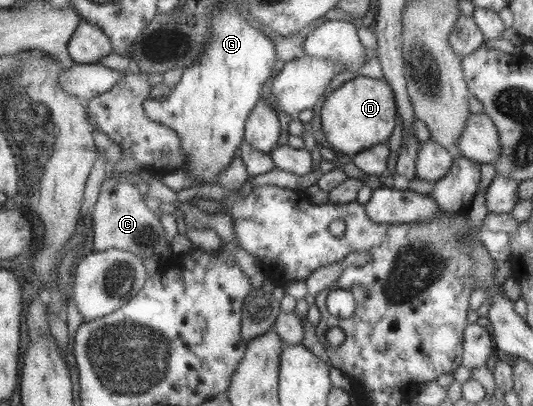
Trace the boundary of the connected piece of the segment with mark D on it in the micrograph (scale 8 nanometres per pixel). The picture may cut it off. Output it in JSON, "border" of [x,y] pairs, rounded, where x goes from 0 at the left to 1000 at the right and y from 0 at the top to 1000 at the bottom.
{"border":[[[657,190],[653,200],[645,200],[625,222],[614,224],[608,234],[608,244],[608,256],[604,259],[604,268],[600,268],[602,318],[606,320],[623,372],[647,397],[653,397],[659,384],[687,365],[702,362],[709,350],[724,347],[735,325],[735,315],[739,315],[739,296],[743,296],[745,288],[745,266],[735,219],[722,200],[720,190]]]}

